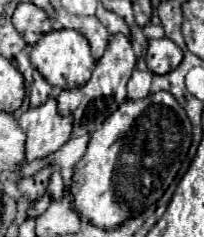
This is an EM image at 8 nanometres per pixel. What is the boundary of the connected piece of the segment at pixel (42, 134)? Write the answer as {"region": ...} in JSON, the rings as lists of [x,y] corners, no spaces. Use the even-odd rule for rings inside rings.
{"region":[[[50,97],[42,107],[22,113],[18,123],[26,133],[26,163],[58,151],[72,131],[72,119],[60,117],[56,111],[56,97]]]}

